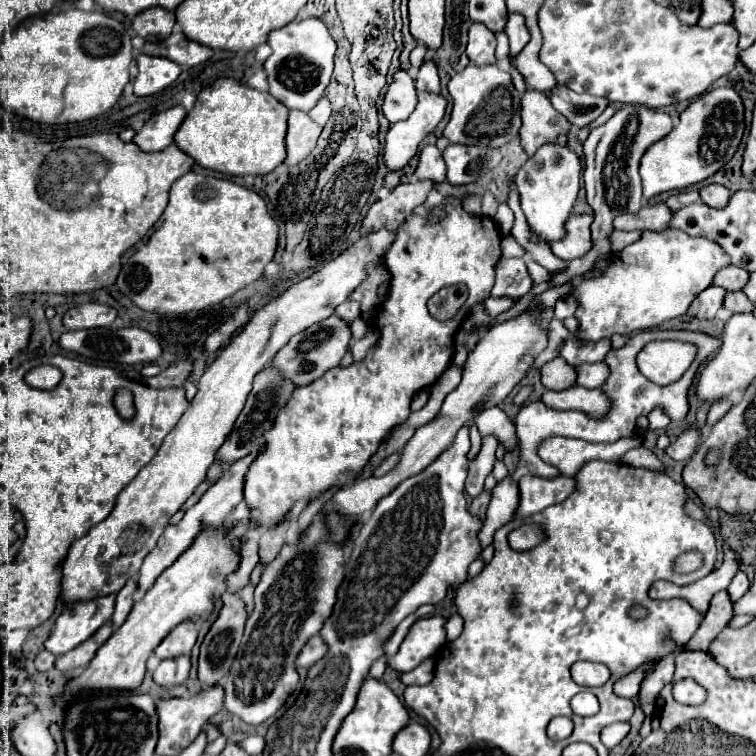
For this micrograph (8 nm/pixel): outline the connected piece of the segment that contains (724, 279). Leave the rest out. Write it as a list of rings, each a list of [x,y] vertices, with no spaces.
[[[728,265],[728,267],[720,269],[714,277],[714,283],[718,287],[728,289],[728,291],[740,291],[744,287],[744,281],[748,281],[748,271],[740,269],[740,267],[734,267],[734,265]]]

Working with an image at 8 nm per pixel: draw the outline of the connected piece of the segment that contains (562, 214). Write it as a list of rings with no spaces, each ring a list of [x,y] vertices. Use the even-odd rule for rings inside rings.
[[[560,143],[542,145],[516,173],[514,183],[520,193],[522,211],[530,227],[546,243],[564,237],[564,221],[568,219],[570,209],[576,201],[580,189],[580,173],[582,173],[580,155],[574,149],[570,149],[570,145],[560,145]]]

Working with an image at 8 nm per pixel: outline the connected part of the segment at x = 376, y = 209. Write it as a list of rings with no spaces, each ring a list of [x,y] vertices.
[[[416,181],[398,185],[386,199],[376,201],[368,215],[362,221],[364,231],[378,231],[380,227],[396,229],[400,223],[406,221],[414,213],[416,207],[420,207],[426,201],[428,191],[434,183],[430,181]]]

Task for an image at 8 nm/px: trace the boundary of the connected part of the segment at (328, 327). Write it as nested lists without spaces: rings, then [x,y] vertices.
[[[336,315],[308,327],[306,331],[294,335],[288,345],[284,345],[278,355],[272,361],[272,367],[294,387],[304,387],[310,385],[314,379],[322,377],[328,369],[340,365],[340,359],[346,353],[350,341],[350,325],[346,321],[340,321]]]

